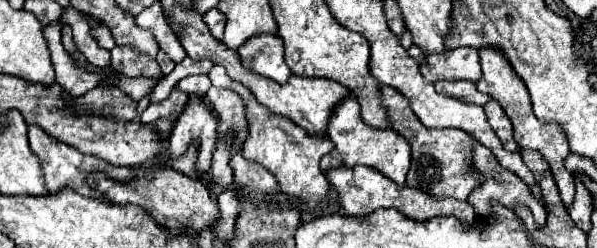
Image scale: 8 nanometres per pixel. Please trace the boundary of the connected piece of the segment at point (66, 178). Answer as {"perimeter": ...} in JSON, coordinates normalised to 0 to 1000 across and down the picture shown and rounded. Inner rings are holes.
{"perimeter":[[[49,504],[49,593],[52,609],[65,633],[65,657],[69,657],[69,690],[72,690],[72,714],[75,714],[75,754],[82,762],[82,778],[95,778],[99,762],[106,754],[119,754],[122,770],[129,770],[132,786],[139,794],[173,794],[166,770],[156,770],[149,746],[146,746],[146,706],[156,698],[156,690],[173,690],[179,714],[193,722],[193,730],[216,730],[223,706],[229,706],[229,681],[223,673],[189,673],[156,625],[142,625],[136,609],[129,609],[126,593],[119,585],[109,585],[102,569],[95,569],[92,552],[79,544],[65,504]]]}

